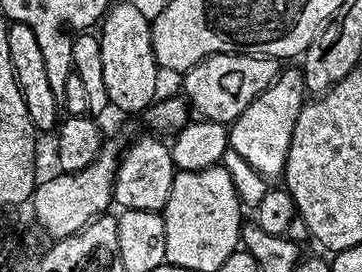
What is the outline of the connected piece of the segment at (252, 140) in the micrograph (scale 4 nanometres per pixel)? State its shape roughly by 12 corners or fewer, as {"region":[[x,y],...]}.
{"region":[[283,69],[229,127],[229,147],[265,179],[286,168],[306,98]]}

